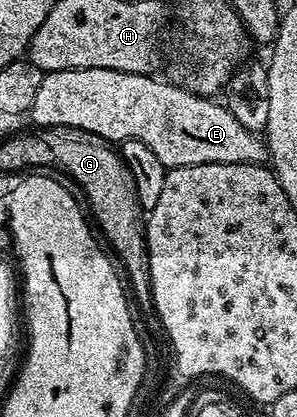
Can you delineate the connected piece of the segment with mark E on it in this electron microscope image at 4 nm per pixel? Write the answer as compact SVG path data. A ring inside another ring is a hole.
M105 68L49 72L42 82L42 90L34 97L30 119L40 128L81 128L109 142L137 140L158 154L158 162L162 162L165 169L195 164L264 164L269 159L265 137L246 130L219 99L200 96L187 87L179 88L168 80L155 80L154 77Z

